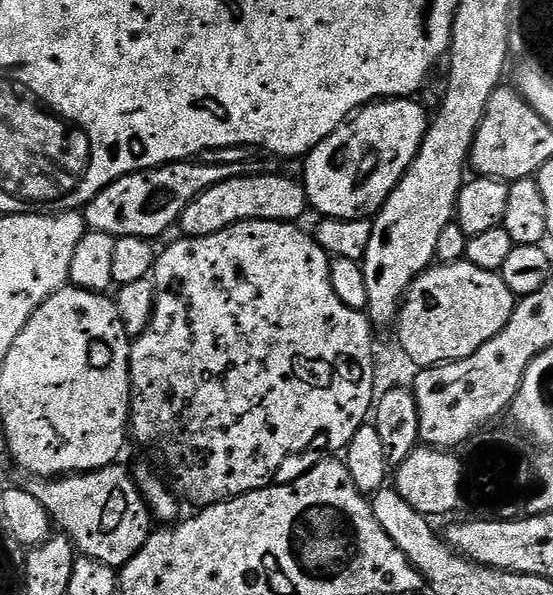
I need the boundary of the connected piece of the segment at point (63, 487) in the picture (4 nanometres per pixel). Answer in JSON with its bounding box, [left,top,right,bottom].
[26,464,154,568]

